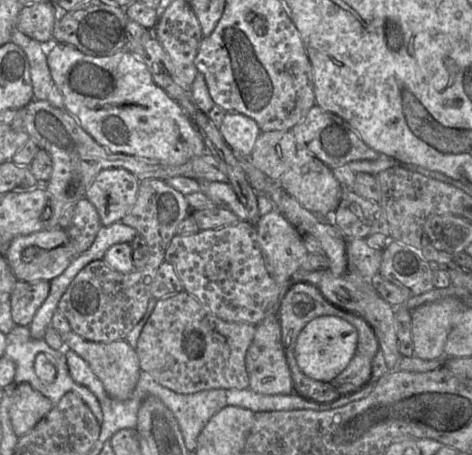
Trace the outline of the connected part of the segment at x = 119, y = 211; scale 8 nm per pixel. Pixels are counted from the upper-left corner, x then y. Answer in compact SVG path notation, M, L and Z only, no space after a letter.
M123 168L104 169L96 175L86 192L95 206L102 226L120 222L136 201L139 179Z

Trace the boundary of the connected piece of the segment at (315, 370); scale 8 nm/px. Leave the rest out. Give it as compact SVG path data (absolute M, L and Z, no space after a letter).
M323 315L301 330L295 344L295 359L301 371L314 380L330 382L349 364L357 347L356 328L343 318Z

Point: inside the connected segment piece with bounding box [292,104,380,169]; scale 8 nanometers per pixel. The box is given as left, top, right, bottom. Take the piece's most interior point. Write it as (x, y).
(326, 136)

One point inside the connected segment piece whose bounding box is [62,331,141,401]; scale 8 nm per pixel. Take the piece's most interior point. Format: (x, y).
(116, 364)

